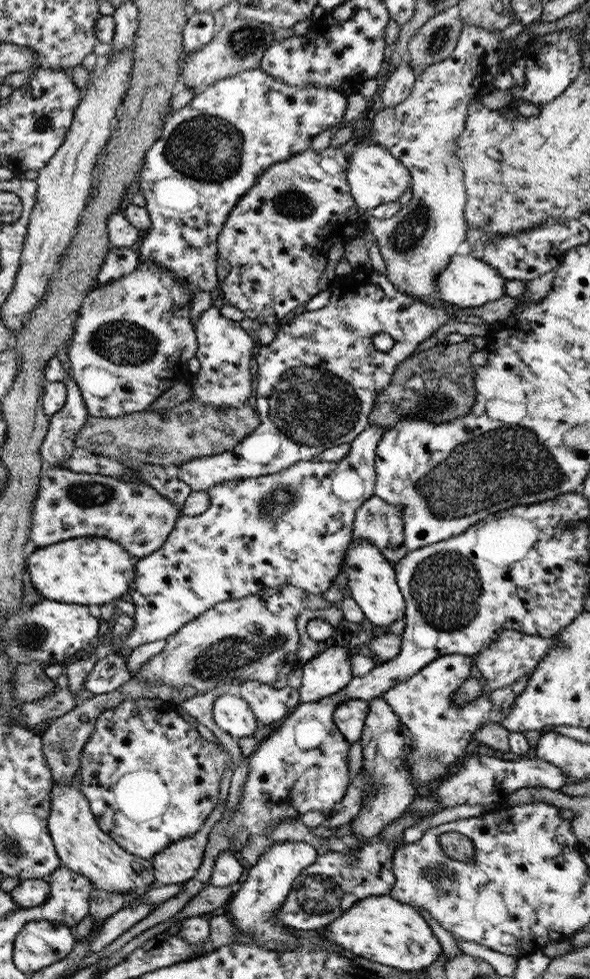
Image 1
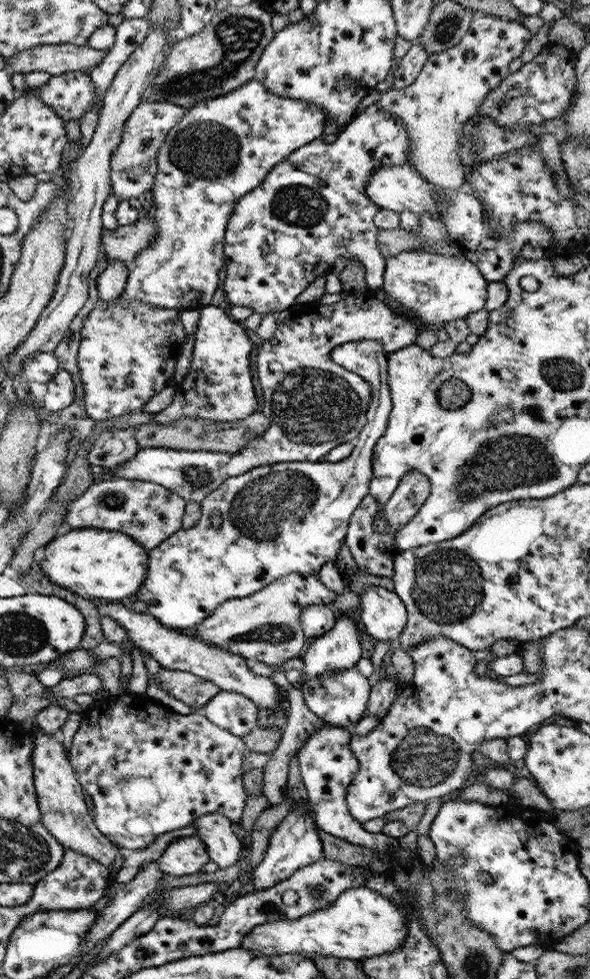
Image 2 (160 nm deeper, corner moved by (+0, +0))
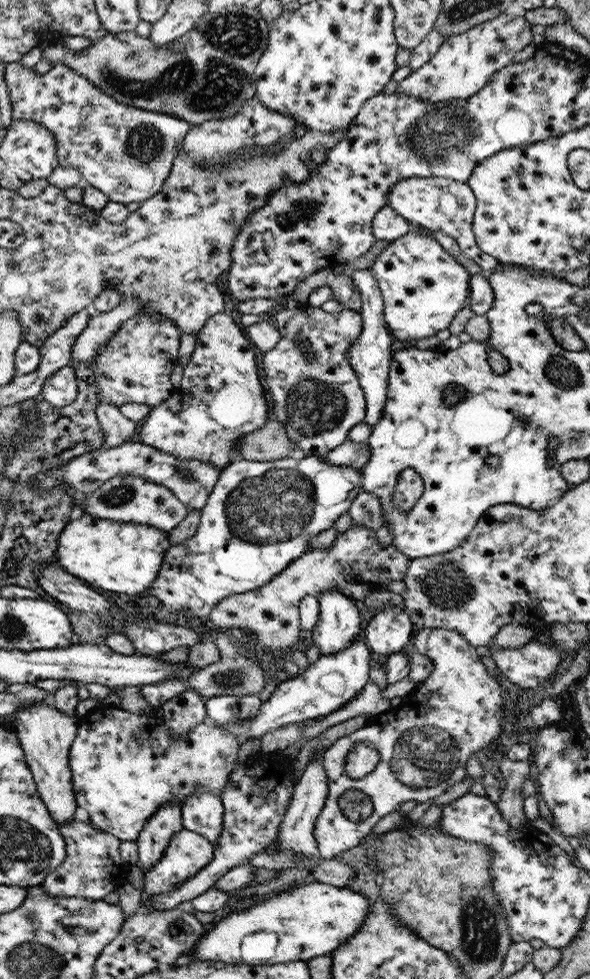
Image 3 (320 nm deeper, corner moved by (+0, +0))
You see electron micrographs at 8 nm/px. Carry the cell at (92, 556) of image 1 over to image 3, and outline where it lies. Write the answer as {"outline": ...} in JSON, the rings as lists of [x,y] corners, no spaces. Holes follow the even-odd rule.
{"outline":[[[82,513],[63,527],[54,552],[58,554],[59,568],[90,589],[134,596],[155,581],[168,545],[168,534],[154,526],[94,519],[89,513]]]}

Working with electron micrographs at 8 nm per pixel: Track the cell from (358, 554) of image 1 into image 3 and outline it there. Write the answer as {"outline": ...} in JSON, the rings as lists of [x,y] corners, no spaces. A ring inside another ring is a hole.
{"outline":[[[388,605],[381,610],[374,609],[361,638],[365,639],[370,651],[388,656],[407,647],[407,642],[415,633],[414,628],[403,609]]]}

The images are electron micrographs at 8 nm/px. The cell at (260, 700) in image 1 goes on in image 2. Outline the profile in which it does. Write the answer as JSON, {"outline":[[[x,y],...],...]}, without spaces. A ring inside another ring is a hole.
{"outline":[[[94,601],[94,604],[98,614],[105,614],[114,619],[132,640],[132,646],[142,652],[147,652],[158,663],[158,666],[188,672],[216,684],[221,691],[242,694],[255,703],[262,715],[277,711],[279,691],[275,688],[275,684],[269,677],[255,674],[245,665],[243,657],[194,639],[193,635],[189,636],[189,634],[182,634],[175,629],[167,628],[147,613],[135,613],[129,609],[128,602]]]}

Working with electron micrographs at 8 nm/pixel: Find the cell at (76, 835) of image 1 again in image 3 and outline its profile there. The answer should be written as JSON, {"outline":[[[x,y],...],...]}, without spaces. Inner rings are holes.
{"outline":[[[43,700],[41,704],[29,704],[18,708],[12,716],[10,727],[18,738],[24,754],[24,761],[32,774],[36,791],[47,807],[51,818],[57,826],[69,822],[73,818],[76,806],[72,789],[71,773],[68,767],[70,744],[73,742],[78,727],[78,718],[61,714],[50,702]]]}

